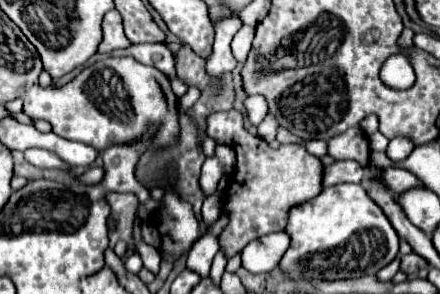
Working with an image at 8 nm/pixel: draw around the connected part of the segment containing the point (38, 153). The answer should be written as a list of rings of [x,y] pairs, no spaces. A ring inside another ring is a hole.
[[[28,149],[24,153],[24,157],[26,157],[26,161],[30,161],[32,165],[42,167],[42,169],[68,169],[54,153],[44,151],[44,149]]]

